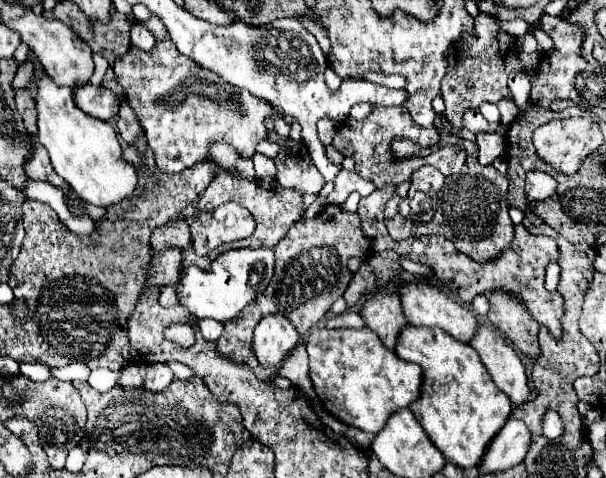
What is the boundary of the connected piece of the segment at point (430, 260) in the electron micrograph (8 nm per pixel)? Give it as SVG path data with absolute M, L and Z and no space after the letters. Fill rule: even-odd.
M515 225L515 237L513 241L491 261L487 263L477 263L473 259L469 259L465 253L457 251L455 245L445 239L445 237L425 237L425 263L433 269L433 273L437 275L439 281L443 281L463 303L471 303L477 295L485 295L485 293L493 293L493 291L505 291L515 295L515 299L519 299L525 309L531 313L531 317L543 325L549 327L551 335L559 337L561 335L561 327L559 327L559 315L563 315L563 299L557 291L549 293L543 287L545 281L545 267L551 261L559 259L559 251L557 251L557 243L553 237L543 237L543 235L531 235L523 225Z

